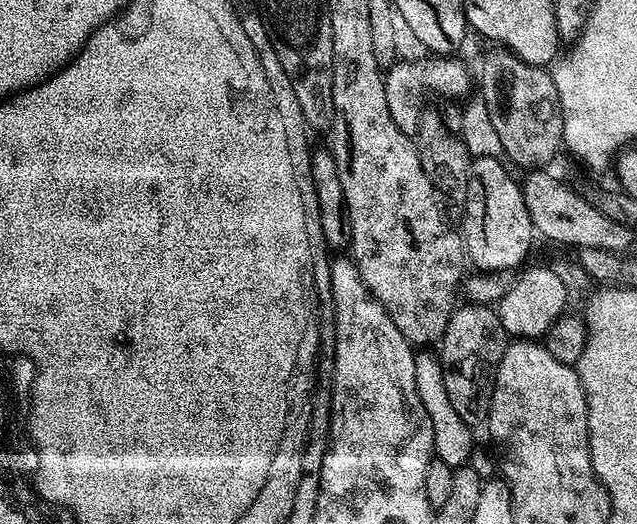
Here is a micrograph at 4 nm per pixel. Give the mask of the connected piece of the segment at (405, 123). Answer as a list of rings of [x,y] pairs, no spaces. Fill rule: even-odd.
[[[427,57],[431,59],[415,59],[412,63],[402,63],[396,61],[391,67],[387,68],[383,76],[385,85],[385,101],[389,104],[389,117],[393,117],[393,125],[401,129],[401,133],[414,136],[421,127],[421,112],[424,110],[423,94],[432,91],[435,95],[463,95],[467,90],[472,90],[473,75],[467,72],[467,67],[463,63],[458,63],[455,57]]]

